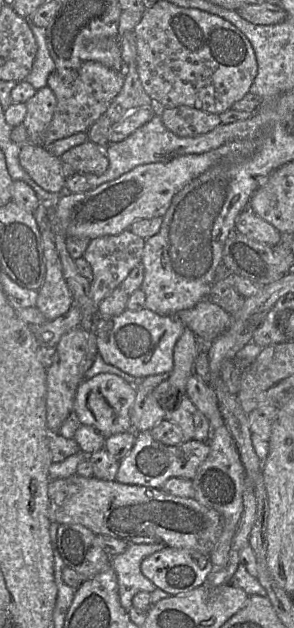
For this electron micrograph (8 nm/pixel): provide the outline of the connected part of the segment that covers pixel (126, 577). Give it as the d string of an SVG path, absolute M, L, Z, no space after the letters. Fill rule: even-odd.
M128 544L125 552L111 558L111 567L117 576L119 601L127 612L137 593L152 593L157 588L142 574L140 565L144 558L164 547L161 544Z

